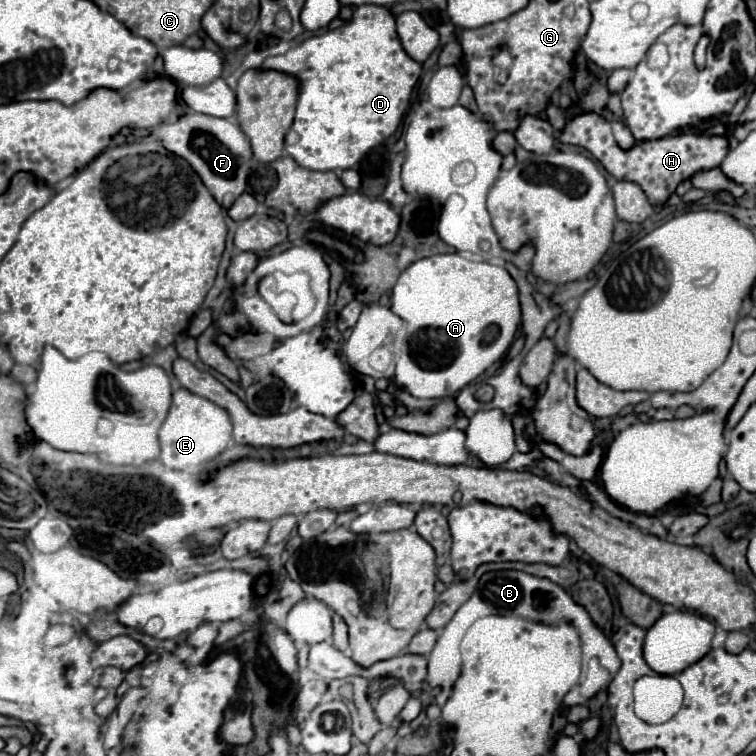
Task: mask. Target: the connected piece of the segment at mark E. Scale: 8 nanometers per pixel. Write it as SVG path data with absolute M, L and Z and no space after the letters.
M177 388L173 392L173 396L175 398L171 404L171 410L165 418L165 424L159 430L161 462L167 468L187 470L193 466L201 466L201 464L213 460L215 456L219 456L233 438L233 426L231 426L229 412L225 408L209 402L207 398L187 392L185 388Z

